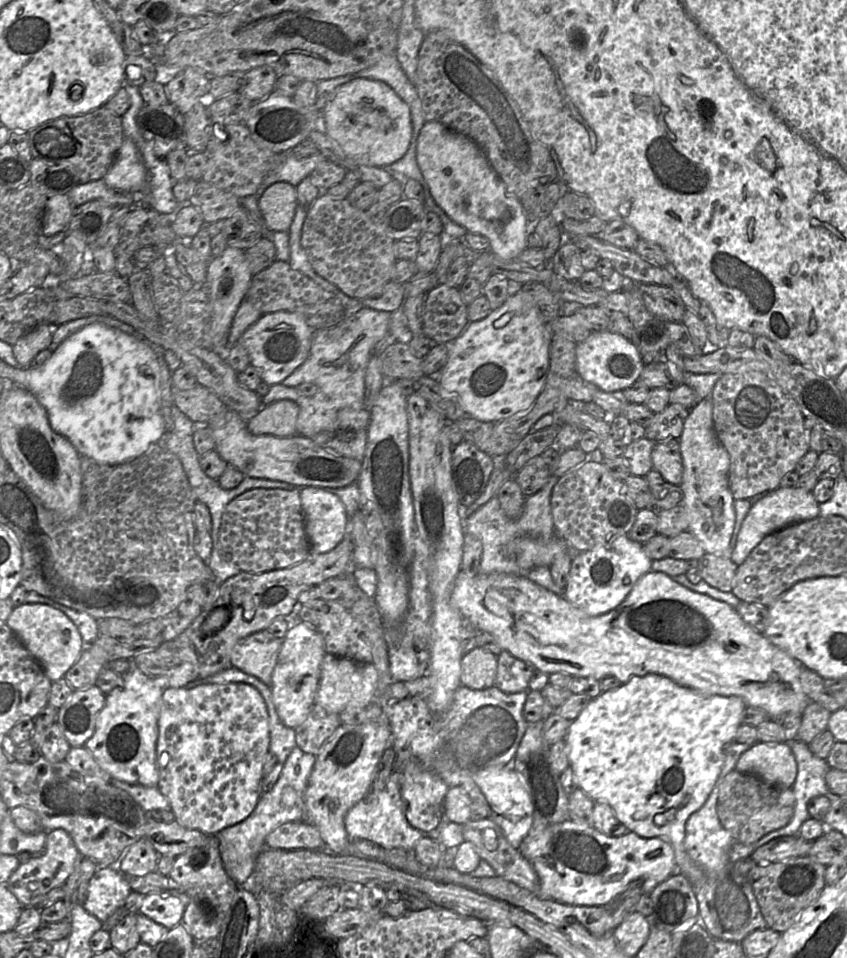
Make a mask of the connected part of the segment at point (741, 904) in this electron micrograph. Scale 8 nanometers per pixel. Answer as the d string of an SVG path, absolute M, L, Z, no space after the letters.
M733 742L726 750L726 759L717 781L707 800L700 809L690 815L685 824L684 848L687 854L704 870L706 882L702 887L695 888L698 900L698 919L713 939L741 942L748 934L757 929L769 928L750 881L735 873L730 857L735 842L732 834L726 830L717 815L717 801L720 786L731 772L742 755L754 744Z

